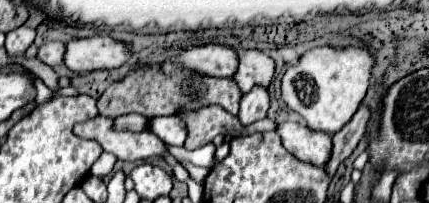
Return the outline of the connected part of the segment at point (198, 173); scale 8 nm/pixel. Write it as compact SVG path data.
M181 162L181 164L188 171L190 177L196 182L204 182L205 177L209 174L209 169L205 167L195 166L188 162Z

